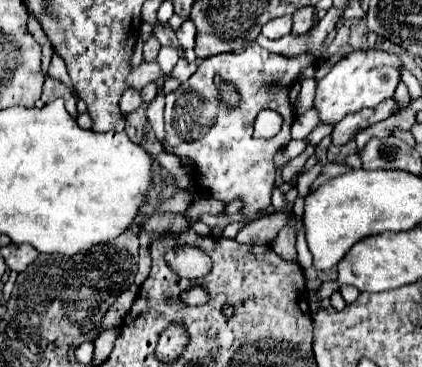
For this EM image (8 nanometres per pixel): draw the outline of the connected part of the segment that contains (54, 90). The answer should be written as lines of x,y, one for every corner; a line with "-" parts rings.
46,77
44,89
42,89
42,101
48,103
48,101
58,99
58,97
62,97
62,99
66,101
68,113
70,113
72,117
78,117
78,111
76,111
76,101
78,101
78,99
76,99
76,95
74,95
62,81
58,81
58,79
54,79
54,77

